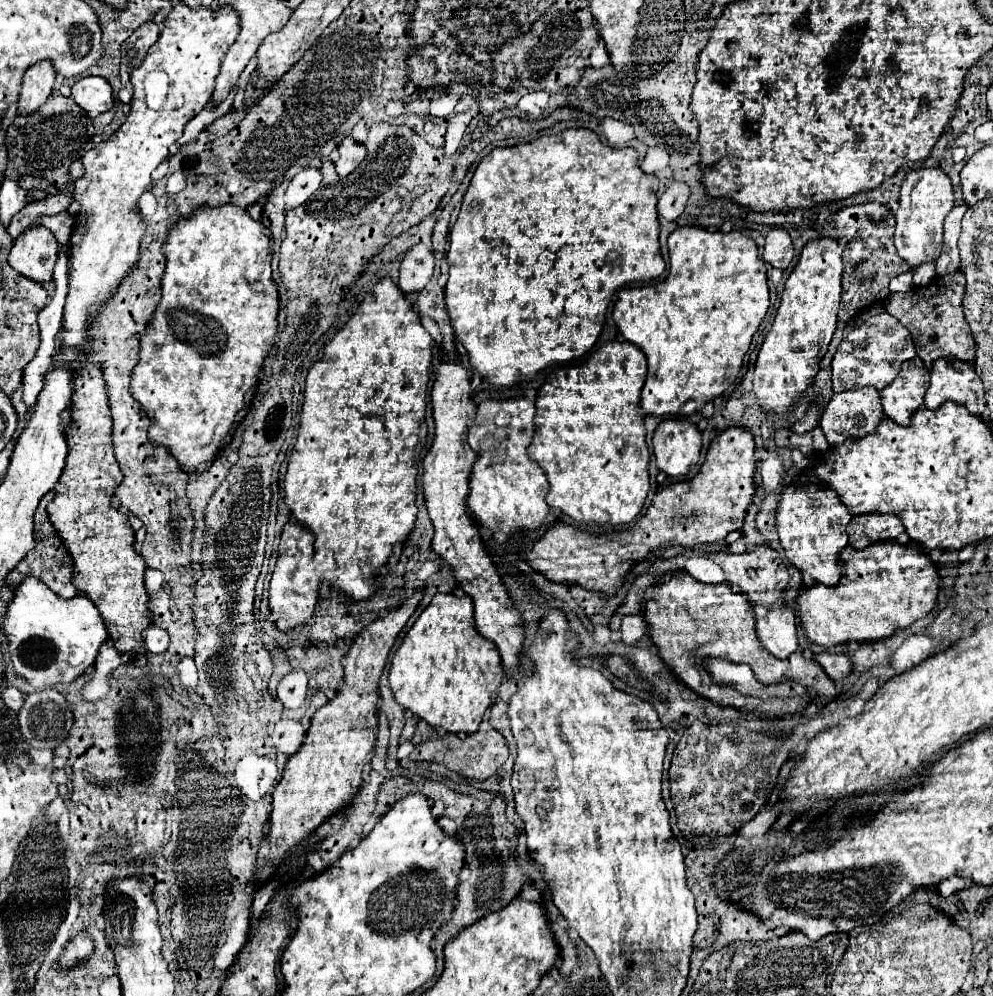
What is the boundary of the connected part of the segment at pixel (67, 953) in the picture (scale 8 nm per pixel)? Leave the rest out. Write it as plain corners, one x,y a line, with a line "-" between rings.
81,931
79,935
75,935
67,947
63,949
61,957
59,957
59,967
61,969
73,969
75,965
79,965
81,961
85,961
91,953
95,951
95,941
87,931

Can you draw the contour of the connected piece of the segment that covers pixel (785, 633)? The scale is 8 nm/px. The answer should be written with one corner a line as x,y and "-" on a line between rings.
775,605
755,623
761,645
777,659
787,659
797,651
795,611
787,605

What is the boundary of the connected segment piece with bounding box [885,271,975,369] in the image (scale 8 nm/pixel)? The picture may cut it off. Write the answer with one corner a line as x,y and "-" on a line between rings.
957,271
947,277
935,277
927,287
915,287
907,293
891,293
885,301
885,311
889,311
909,329
917,357
927,369
931,369
937,359
971,361
975,357
975,343
961,307
963,291
965,277
961,271

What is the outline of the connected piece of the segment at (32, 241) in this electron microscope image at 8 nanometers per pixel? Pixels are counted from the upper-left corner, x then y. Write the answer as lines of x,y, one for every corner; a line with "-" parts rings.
37,225
33,227
33,231
25,231
21,239
13,241
13,247
9,253
9,265
17,273
45,285
53,281
57,251
59,251
59,243
53,237
53,233

